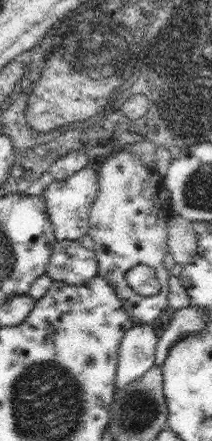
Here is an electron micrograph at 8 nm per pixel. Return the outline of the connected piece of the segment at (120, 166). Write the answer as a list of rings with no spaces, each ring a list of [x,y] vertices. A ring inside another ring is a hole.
[[[120,152],[108,158],[99,169],[100,190],[88,213],[87,234],[94,241],[98,276],[105,278],[116,291],[121,305],[136,324],[153,324],[160,312],[169,306],[168,269],[162,259],[167,247],[167,222],[172,216],[172,200],[163,184],[163,176],[140,162],[138,155]],[[137,264],[151,266],[157,274],[161,289],[154,296],[141,296],[134,292],[126,280],[126,273]]]

